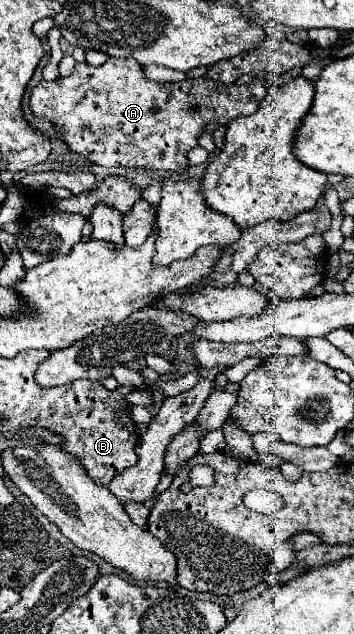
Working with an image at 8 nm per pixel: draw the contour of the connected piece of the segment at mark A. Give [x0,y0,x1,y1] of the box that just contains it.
[30,57,266,173]

